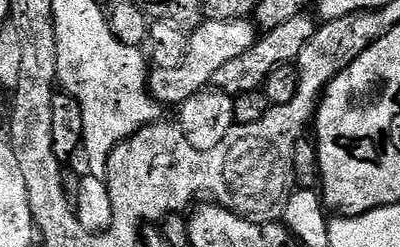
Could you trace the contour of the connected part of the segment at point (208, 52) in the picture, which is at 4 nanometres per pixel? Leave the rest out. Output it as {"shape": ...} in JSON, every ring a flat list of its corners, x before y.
{"shape":[[205,19,202,24,190,32,186,40,188,53,182,62,174,70,156,68,150,76,150,91,152,99,157,105,174,104,181,106,194,94,205,91,212,84,214,74,226,62,233,58,239,58,246,54,250,46,254,46,258,39,258,29,251,19,231,20,230,22,214,22]]}

